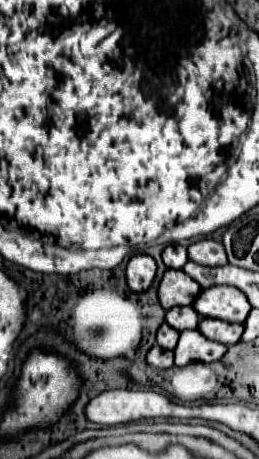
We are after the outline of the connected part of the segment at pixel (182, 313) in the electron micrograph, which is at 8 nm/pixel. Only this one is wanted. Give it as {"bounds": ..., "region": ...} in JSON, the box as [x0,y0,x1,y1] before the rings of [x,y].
{"bounds":[165,306,199,332],"region":[[[179,306],[179,308],[171,308],[165,316],[165,322],[175,328],[177,332],[181,330],[195,330],[199,324],[199,314],[191,308],[191,306]]]}

